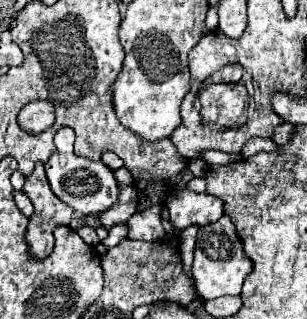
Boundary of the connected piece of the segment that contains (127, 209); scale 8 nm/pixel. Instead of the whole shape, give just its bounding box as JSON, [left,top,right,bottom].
[97,201,137,229]

